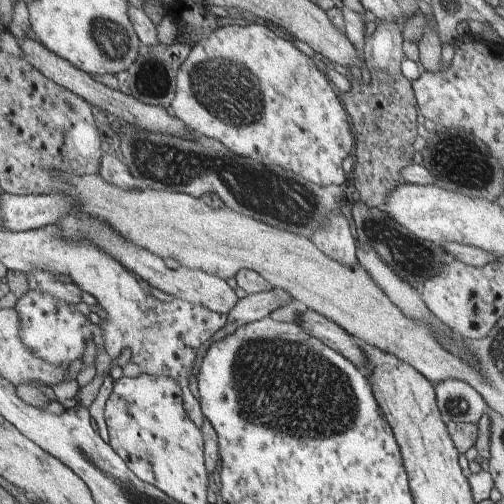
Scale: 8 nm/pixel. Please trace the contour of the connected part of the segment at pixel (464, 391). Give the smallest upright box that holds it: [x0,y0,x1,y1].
[436,379,488,424]

